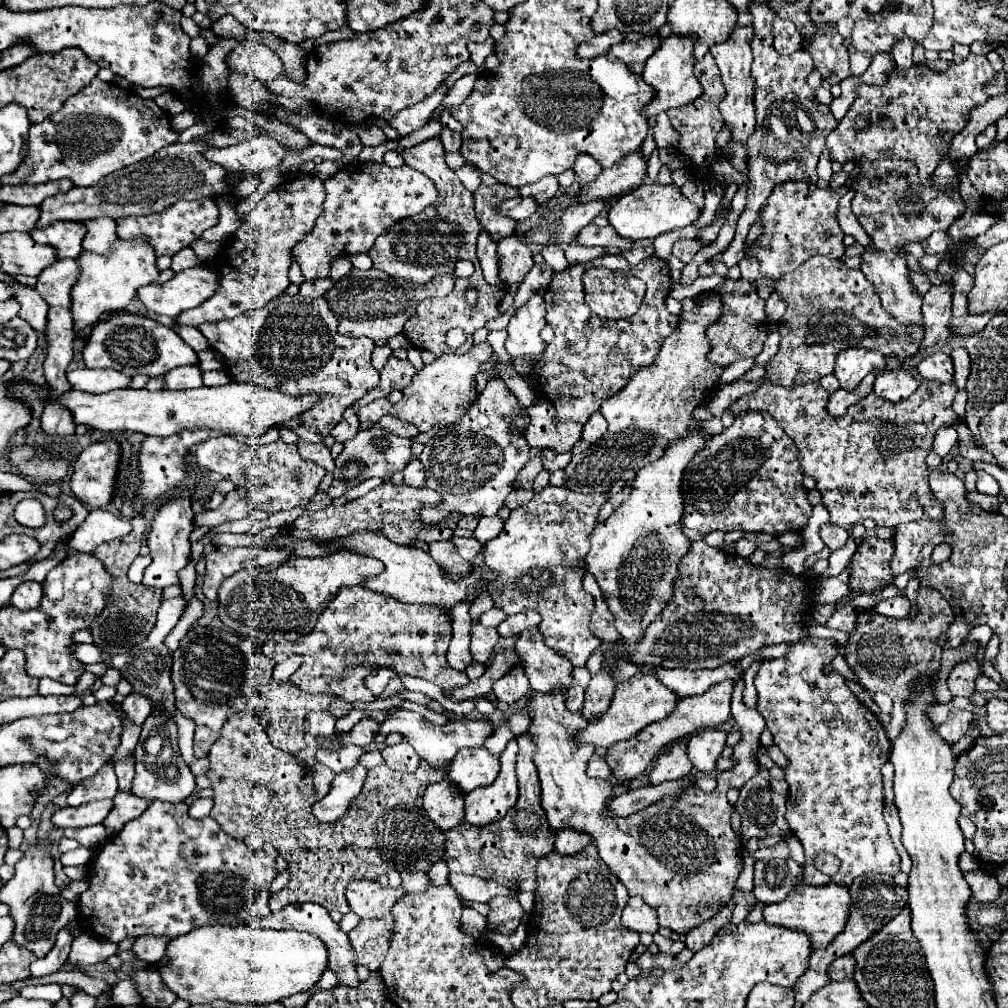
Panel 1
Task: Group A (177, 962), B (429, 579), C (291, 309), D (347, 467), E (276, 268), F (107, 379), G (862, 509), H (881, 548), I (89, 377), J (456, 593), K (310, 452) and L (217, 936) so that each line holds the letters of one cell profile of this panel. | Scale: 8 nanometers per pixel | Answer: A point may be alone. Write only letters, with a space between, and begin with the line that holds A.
A L
B J
C
D
E
F I
G
H
K

